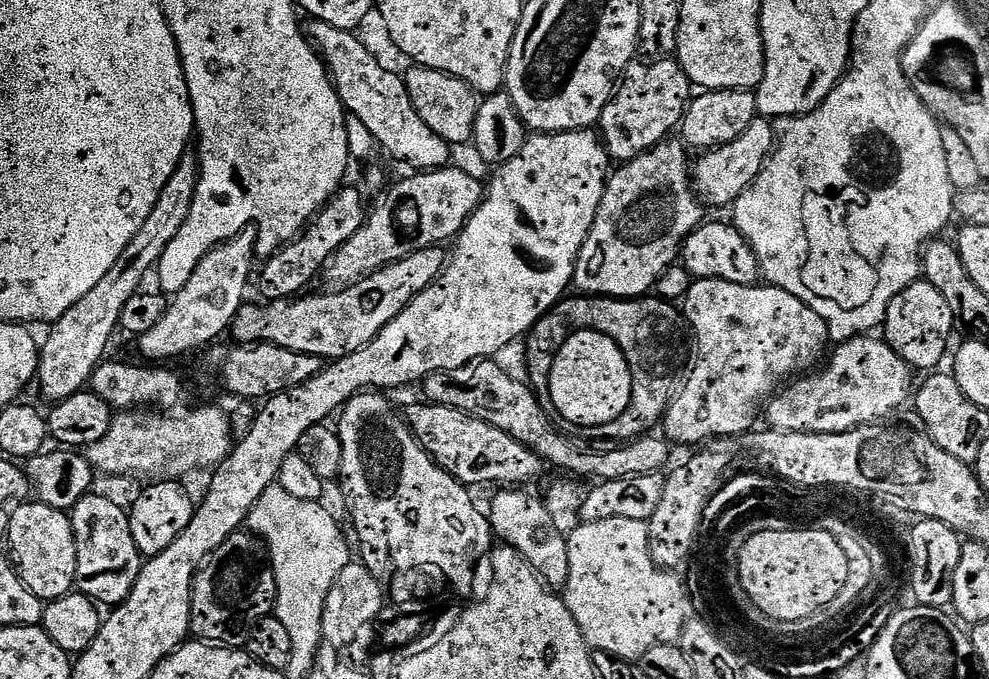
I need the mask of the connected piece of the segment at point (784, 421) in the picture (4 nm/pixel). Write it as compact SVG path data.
M865 334L843 341L837 347L840 349L833 354L832 361L828 365L825 363L817 376L805 375L800 378L805 380L797 379L792 382L797 384L789 383L788 389L785 387L777 391L766 404L767 427L778 432L813 432L819 436L852 432L856 428L876 426L887 421L884 420L887 416L894 415L907 400L909 403L914 392L913 369L890 347L887 340L875 340L874 337Z

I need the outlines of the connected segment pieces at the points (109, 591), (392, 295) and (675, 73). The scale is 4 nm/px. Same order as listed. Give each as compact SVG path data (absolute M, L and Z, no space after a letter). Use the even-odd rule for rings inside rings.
M89 494L70 510L72 529L76 535L76 588L79 595L89 596L97 605L123 604L140 577L142 557L130 534L129 513L124 512L108 496Z
M437 246L416 252L348 288L328 290L325 296L305 295L291 302L264 306L268 308L259 308L252 302L245 303L232 319L230 336L244 346L277 344L298 354L320 356L325 362L335 362L359 348L365 348L399 312L407 308L419 292L439 281L446 267L444 251L443 247Z
M675 59L657 60L652 63L633 63L627 69L618 91L612 97L612 103L604 107L598 125L602 133L602 143L611 159L616 162L627 162L652 151L657 144L665 143L668 135L679 129L680 122L684 118L684 110L690 99L690 81L688 75L683 72Z

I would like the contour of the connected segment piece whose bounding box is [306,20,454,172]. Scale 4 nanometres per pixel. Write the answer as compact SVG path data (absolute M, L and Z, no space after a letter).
M312 20L309 25L307 35L314 41L340 101L370 130L377 145L381 149L384 147L393 161L404 161L421 172L435 172L437 168L449 167L453 145L426 126L412 105L405 77L383 68L379 58L356 37L355 31L330 26L321 20Z

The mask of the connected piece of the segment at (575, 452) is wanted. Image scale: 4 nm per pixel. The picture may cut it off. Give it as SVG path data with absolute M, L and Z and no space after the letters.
M480 362L471 370L461 371L459 374L454 372L436 372L435 375L427 377L423 381L422 387L429 401L442 406L450 406L462 410L466 414L476 416L479 420L485 420L490 426L498 426L510 438L522 442L534 454L538 454L545 465L561 468L564 472L573 472L576 476L585 476L591 482L603 482L613 480L633 480L636 477L659 473L668 463L687 466L694 455L693 449L688 446L673 446L667 439L648 440L650 438L637 438L623 446L616 446L613 452L604 452L599 456L596 452L580 452L581 445L573 442L568 436L556 428L544 412L535 392L523 379L515 380L504 368L499 368L496 362Z

